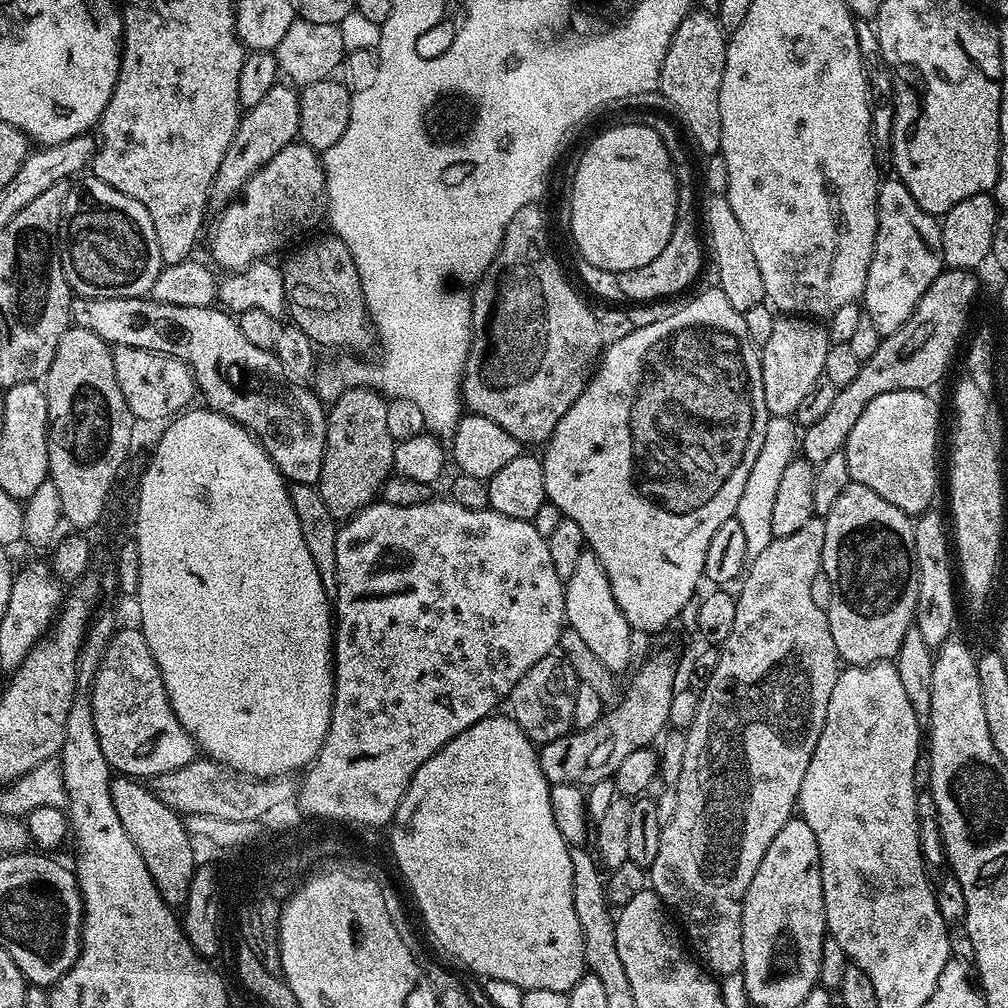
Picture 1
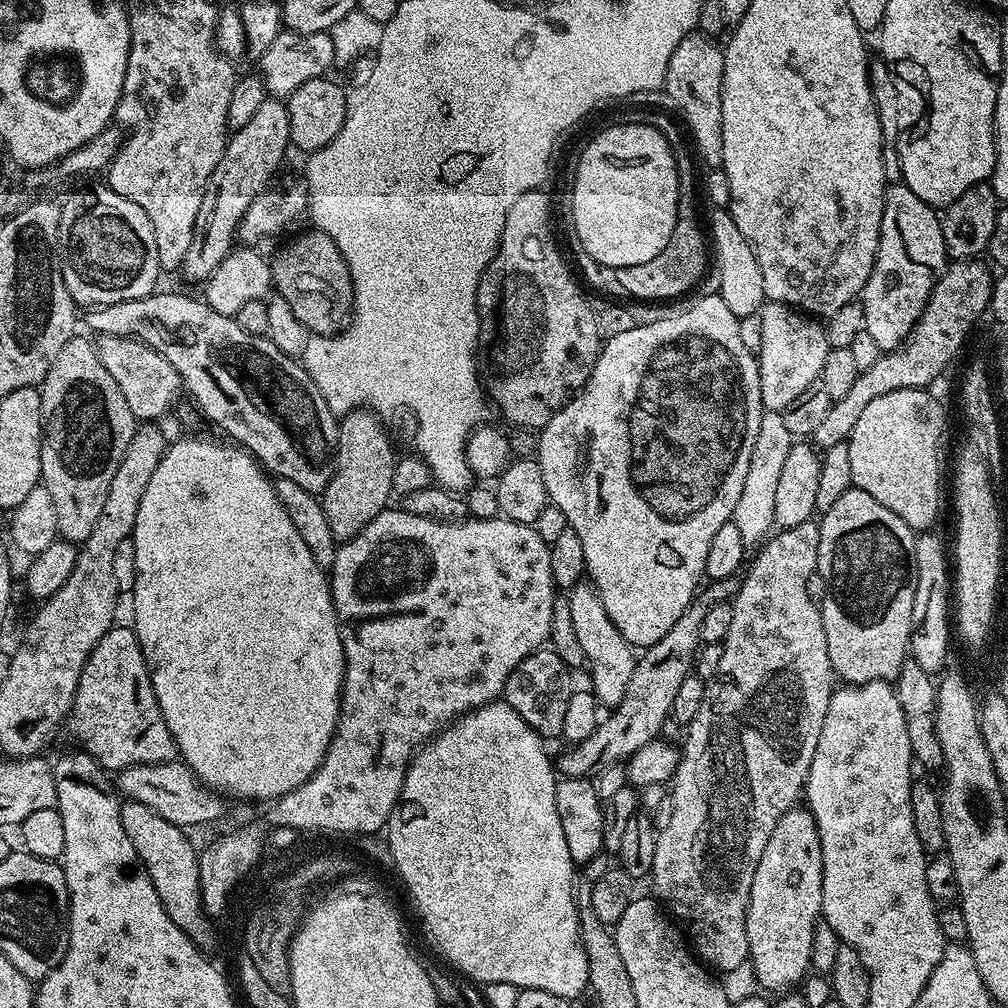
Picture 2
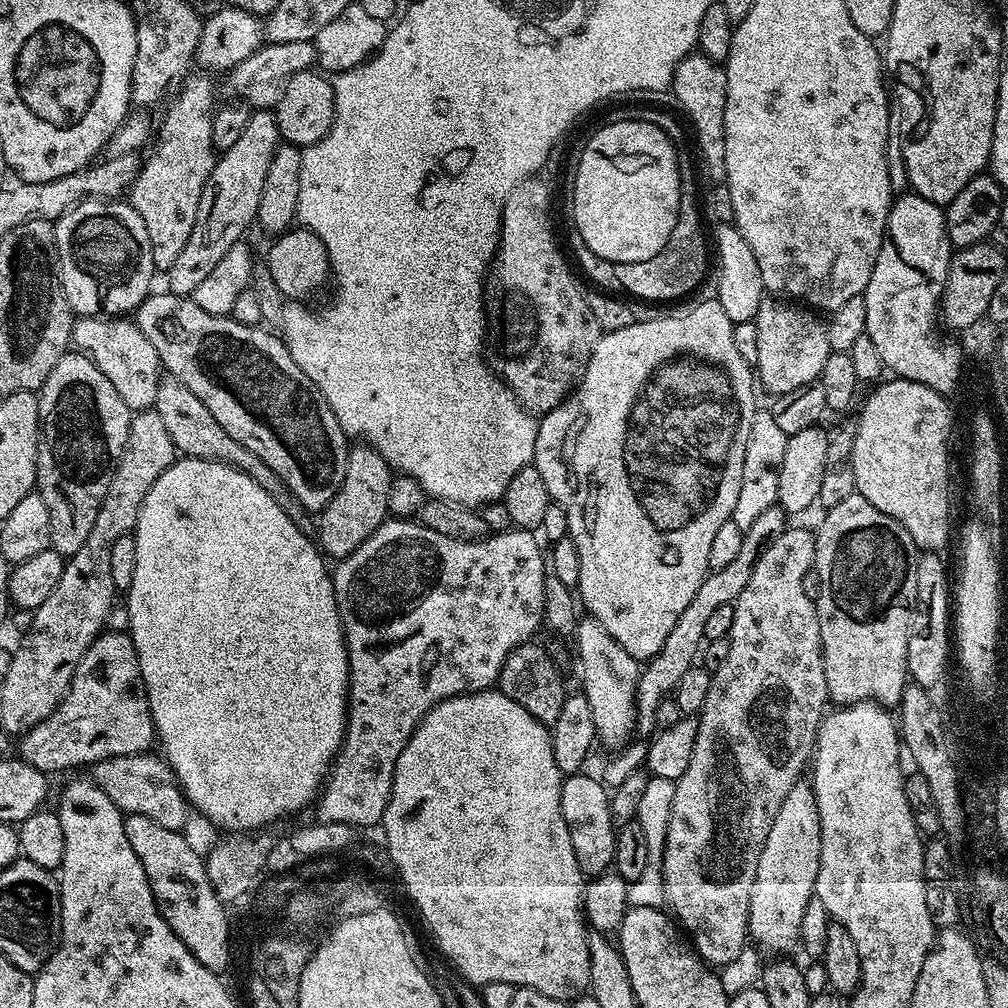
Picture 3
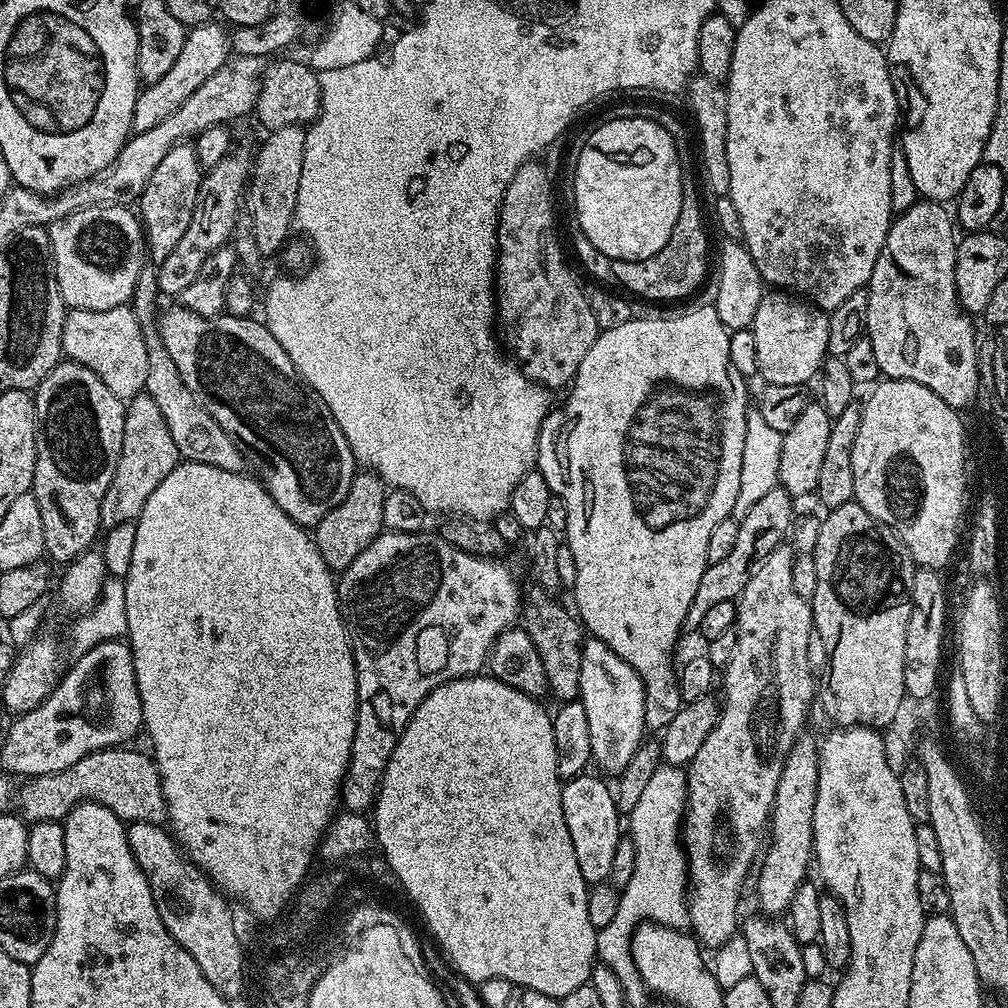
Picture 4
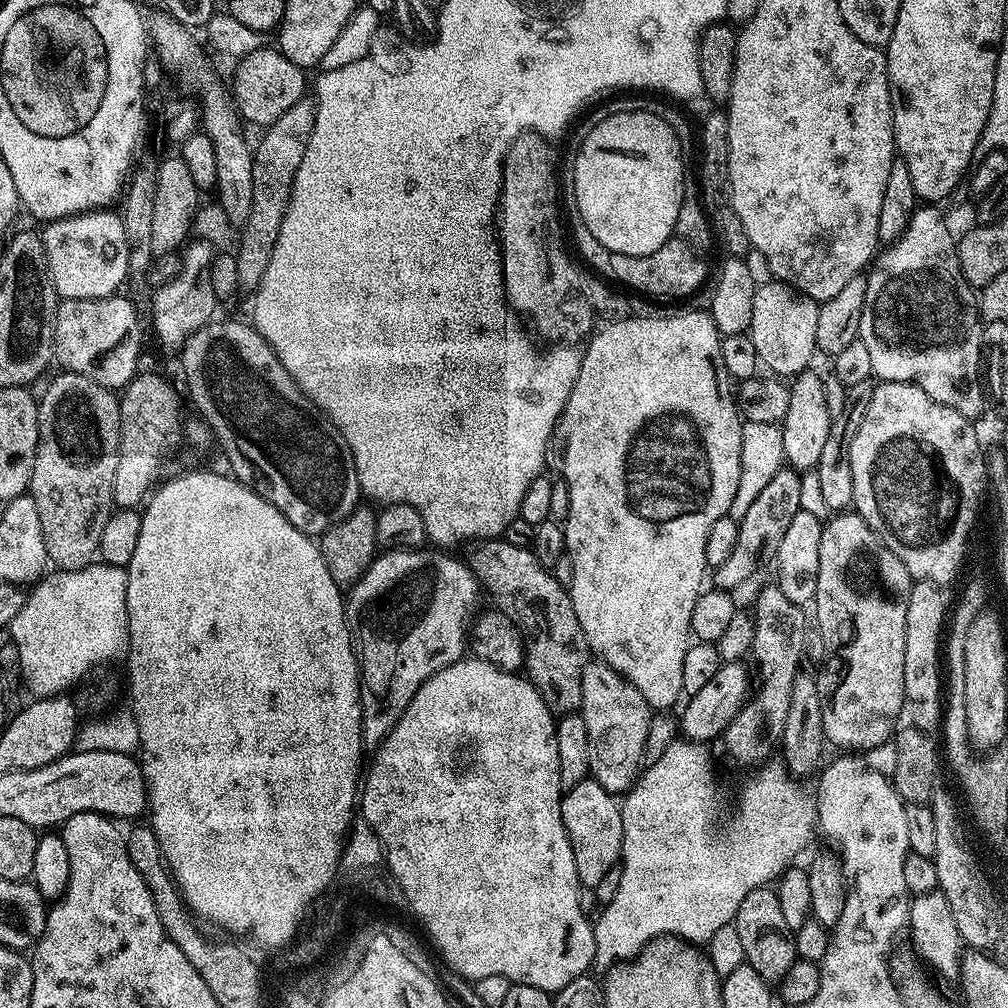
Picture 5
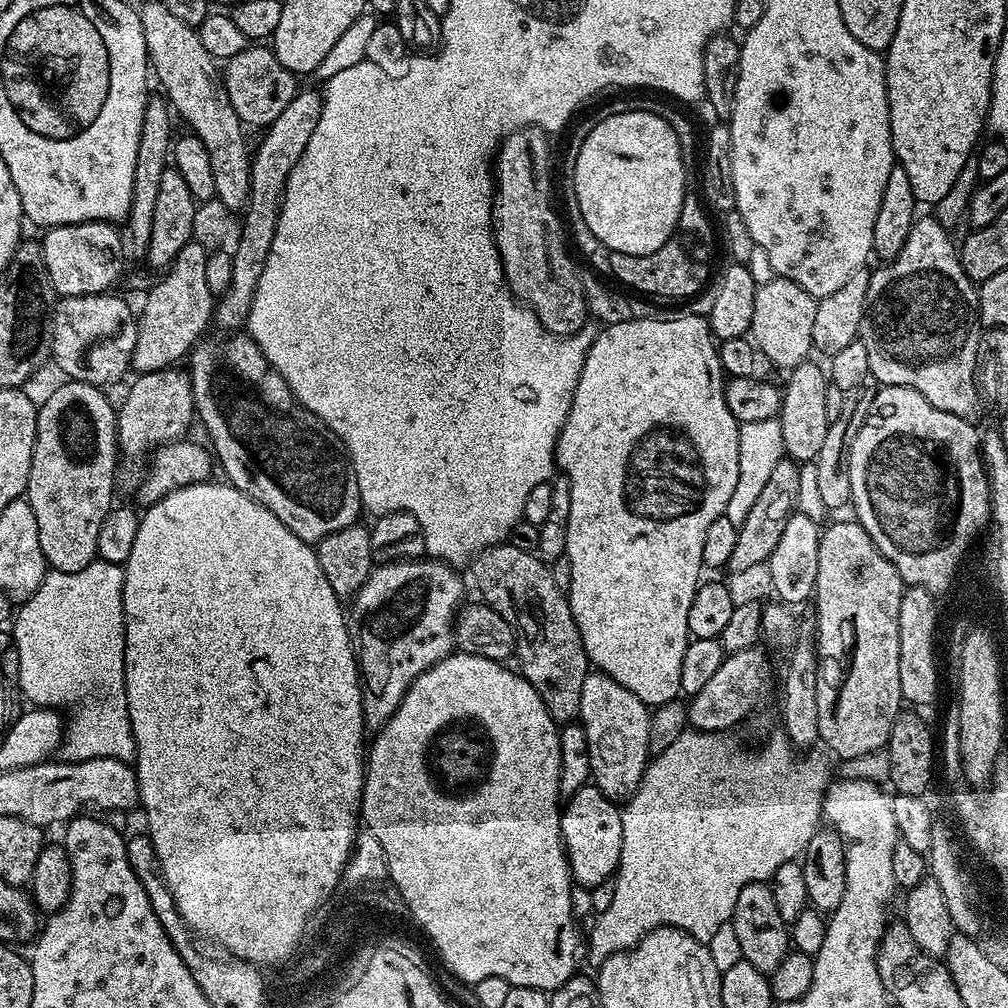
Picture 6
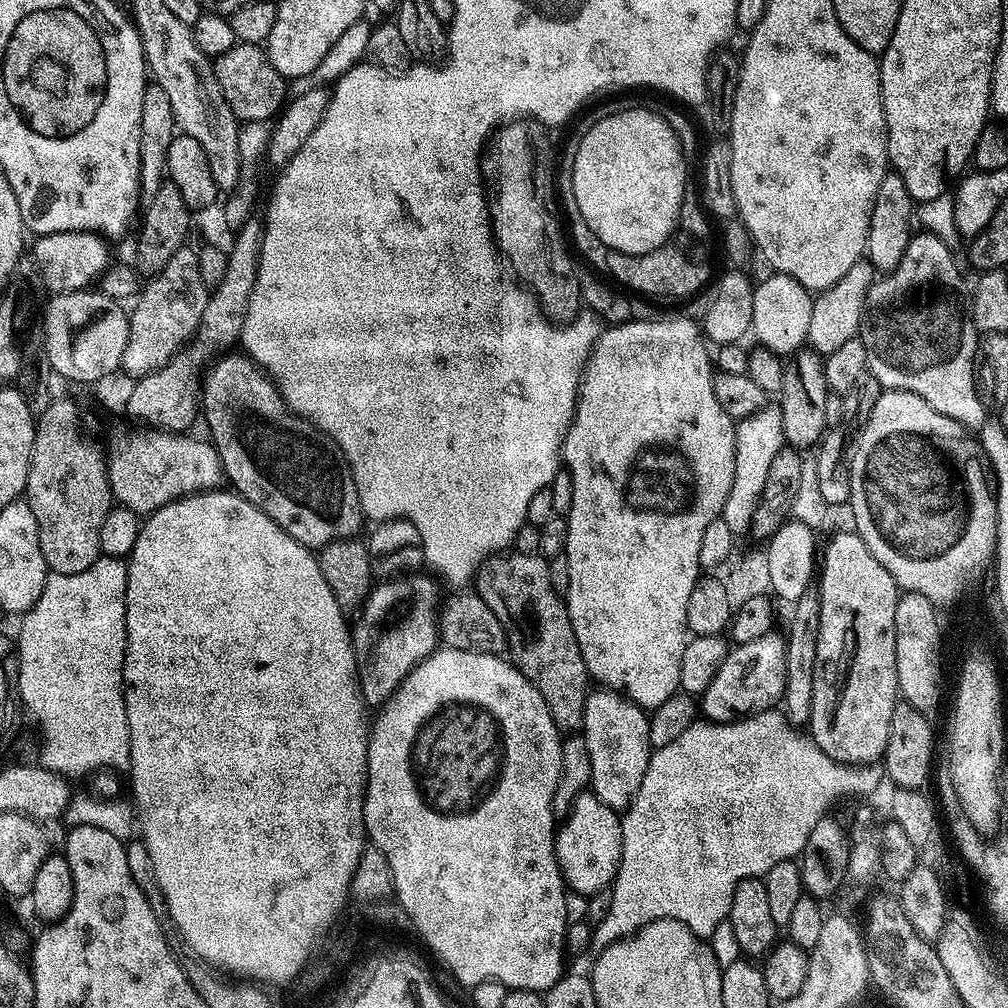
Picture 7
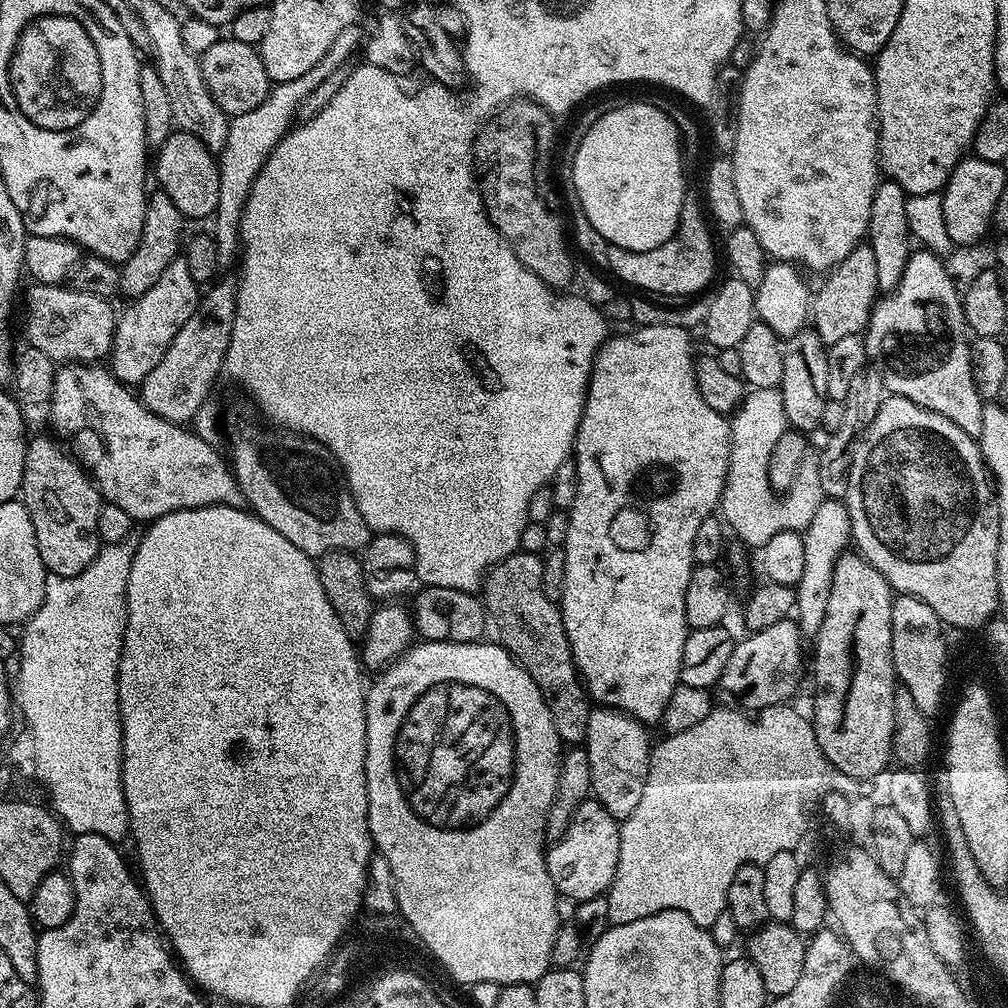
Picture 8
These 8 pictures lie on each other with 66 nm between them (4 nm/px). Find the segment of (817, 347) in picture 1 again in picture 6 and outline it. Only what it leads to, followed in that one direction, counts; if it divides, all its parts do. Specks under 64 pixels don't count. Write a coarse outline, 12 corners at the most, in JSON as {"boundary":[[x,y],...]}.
{"boundary":[[763,281],[750,336],[791,370],[813,351],[818,300],[794,282]]}

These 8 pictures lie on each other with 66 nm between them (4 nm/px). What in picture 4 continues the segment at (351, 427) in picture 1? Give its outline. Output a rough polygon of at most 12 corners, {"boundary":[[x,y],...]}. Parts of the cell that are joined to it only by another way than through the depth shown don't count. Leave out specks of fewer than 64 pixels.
{"boundary":[[357,471],[350,491],[314,525],[339,574],[385,531],[386,485]]}

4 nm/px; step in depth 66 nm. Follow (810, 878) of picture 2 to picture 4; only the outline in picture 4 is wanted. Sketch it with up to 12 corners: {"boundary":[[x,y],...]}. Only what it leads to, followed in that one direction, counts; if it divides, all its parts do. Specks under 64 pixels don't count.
{"boundary":[[818,740],[794,742],[774,794],[759,911],[787,913],[814,860]]}

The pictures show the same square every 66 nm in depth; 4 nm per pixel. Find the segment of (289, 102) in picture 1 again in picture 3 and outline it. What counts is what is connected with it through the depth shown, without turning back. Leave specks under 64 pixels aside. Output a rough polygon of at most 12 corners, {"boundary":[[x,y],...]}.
{"boundary":[[271,111],[219,153],[167,291],[191,297],[241,243],[282,144]]}

